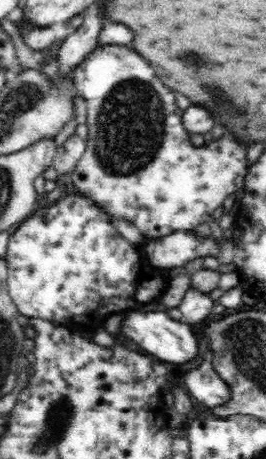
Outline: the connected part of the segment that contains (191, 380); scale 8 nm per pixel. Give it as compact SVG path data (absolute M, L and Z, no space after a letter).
M205 359L198 369L186 372L181 382L189 395L199 401L203 410L208 411L229 402L229 385L213 370L209 359Z

